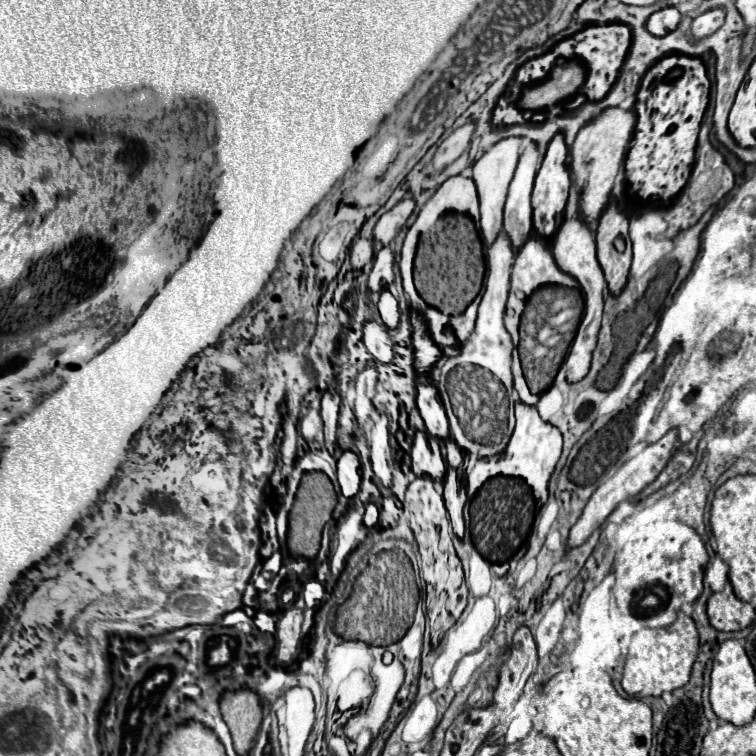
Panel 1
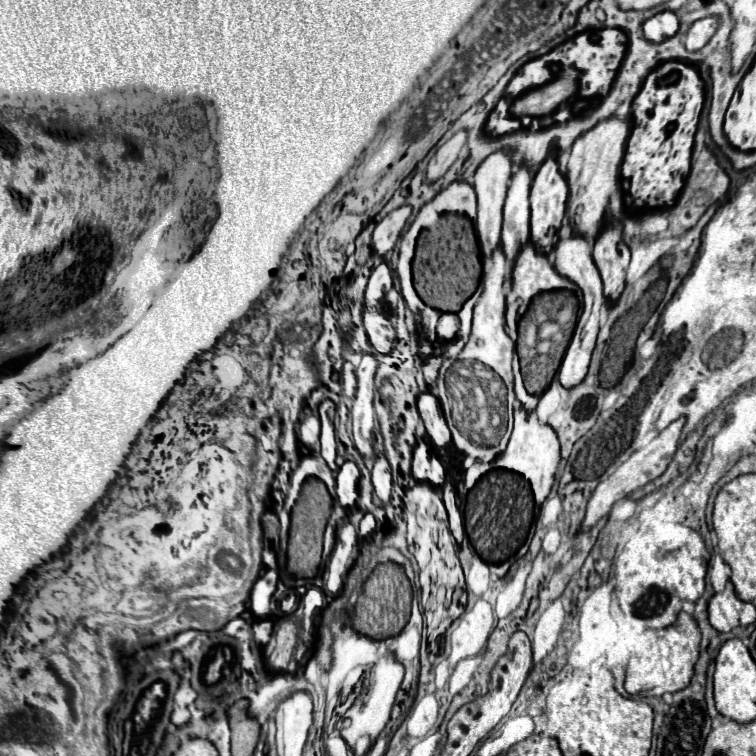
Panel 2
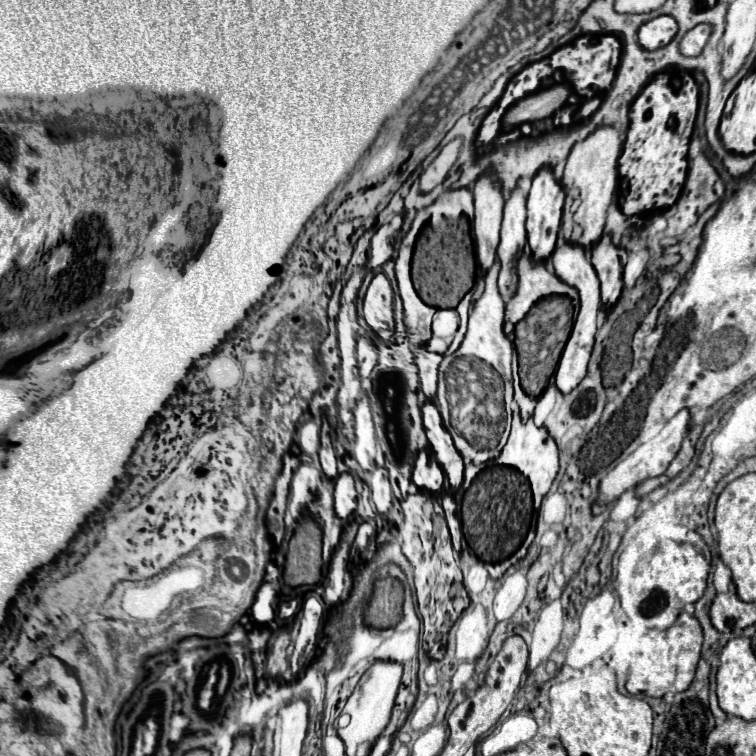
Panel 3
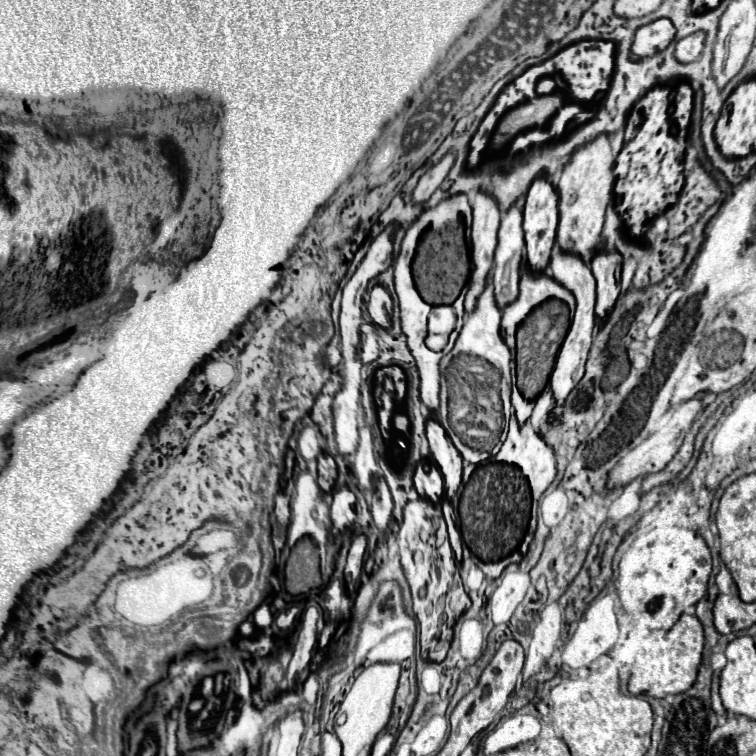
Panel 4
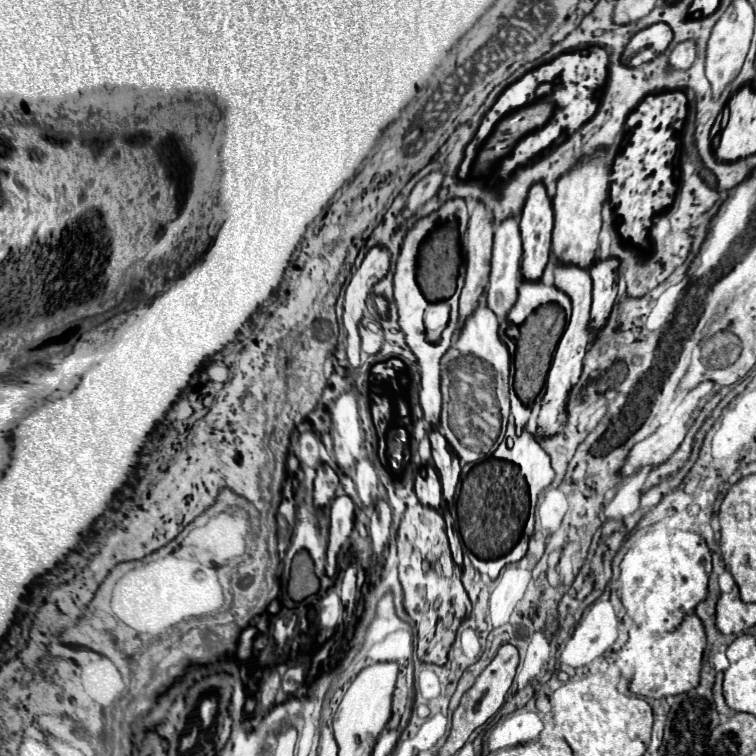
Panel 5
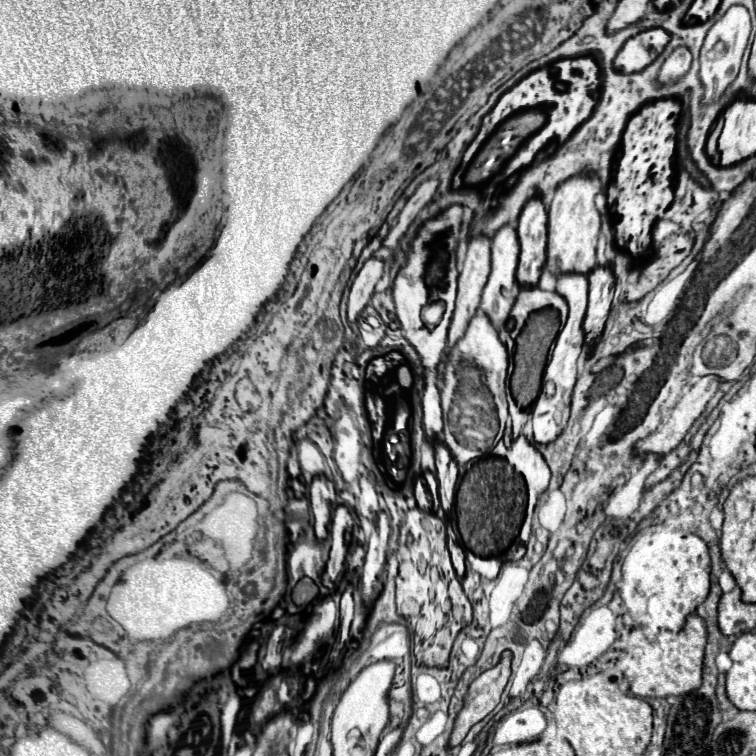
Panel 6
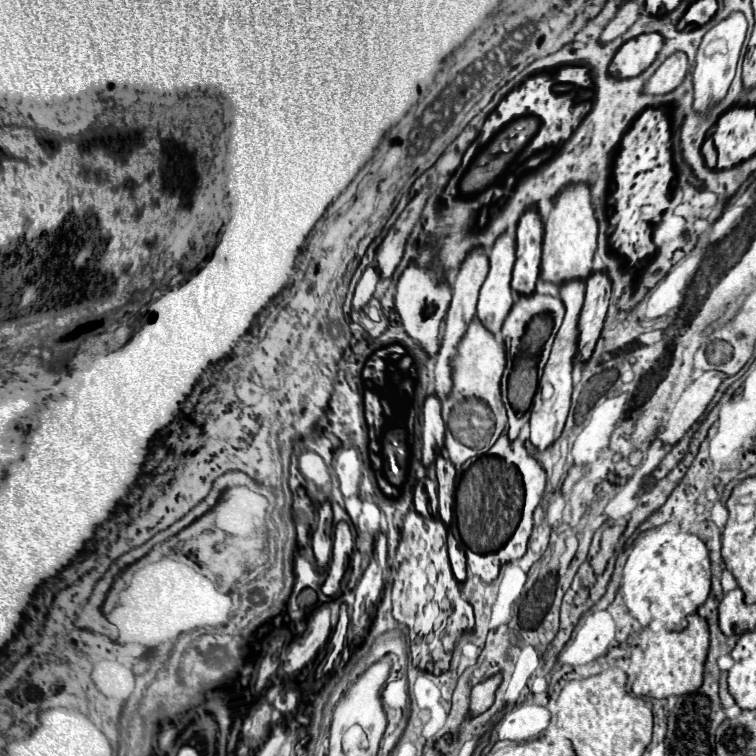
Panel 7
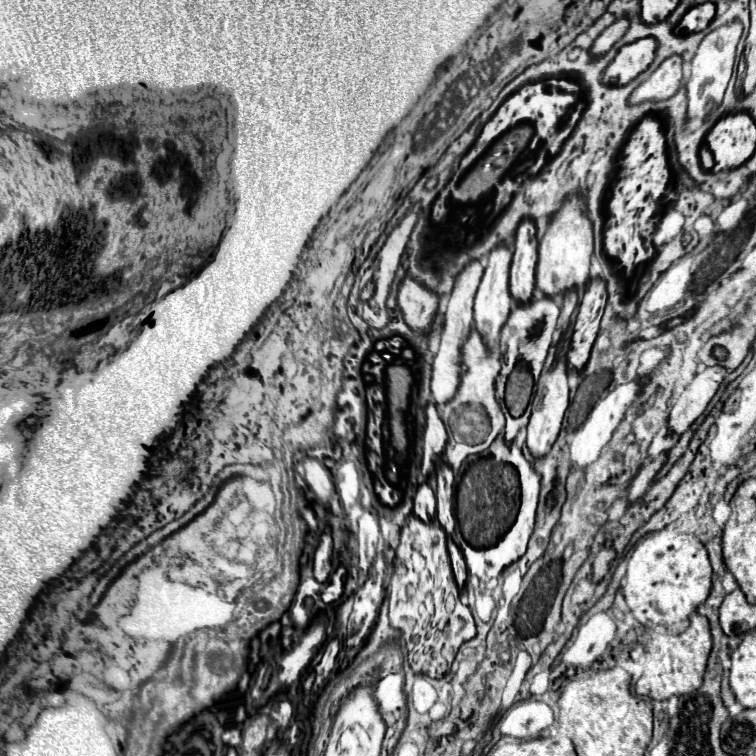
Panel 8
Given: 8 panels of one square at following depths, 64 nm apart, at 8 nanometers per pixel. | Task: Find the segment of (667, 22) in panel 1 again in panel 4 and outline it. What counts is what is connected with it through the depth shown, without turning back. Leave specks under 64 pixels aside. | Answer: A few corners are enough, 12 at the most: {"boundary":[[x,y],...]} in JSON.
{"boundary":[[666,18],[642,26],[632,60],[662,52],[676,30]]}

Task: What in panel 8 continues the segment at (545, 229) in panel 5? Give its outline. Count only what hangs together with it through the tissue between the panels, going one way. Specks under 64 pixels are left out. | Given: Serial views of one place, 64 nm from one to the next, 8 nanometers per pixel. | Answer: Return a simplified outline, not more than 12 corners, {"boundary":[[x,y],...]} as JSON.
{"boundary":[[524,220],[516,232],[510,292],[532,298],[538,260],[536,226]]}

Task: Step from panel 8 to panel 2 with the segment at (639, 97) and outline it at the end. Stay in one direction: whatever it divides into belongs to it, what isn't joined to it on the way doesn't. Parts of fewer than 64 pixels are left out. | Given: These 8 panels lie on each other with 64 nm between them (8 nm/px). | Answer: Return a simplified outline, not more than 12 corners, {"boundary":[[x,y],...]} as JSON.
{"boundary":[[704,18],[690,26],[684,46],[698,52],[718,28],[718,18]]}

